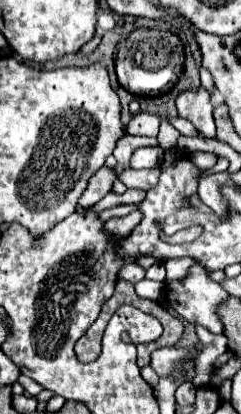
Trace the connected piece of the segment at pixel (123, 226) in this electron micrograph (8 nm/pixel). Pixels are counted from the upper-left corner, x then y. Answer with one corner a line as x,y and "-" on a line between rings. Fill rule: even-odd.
138,210
132,211
124,219
110,219
110,221
106,221
106,231
114,233
114,235
128,235
140,223
140,219
142,219
142,213

